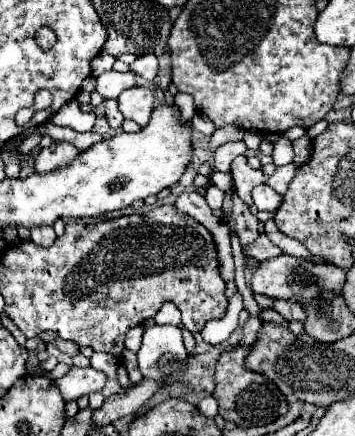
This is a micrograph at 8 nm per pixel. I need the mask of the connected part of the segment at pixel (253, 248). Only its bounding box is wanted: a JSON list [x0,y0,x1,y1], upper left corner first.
[246,233,282,261]

